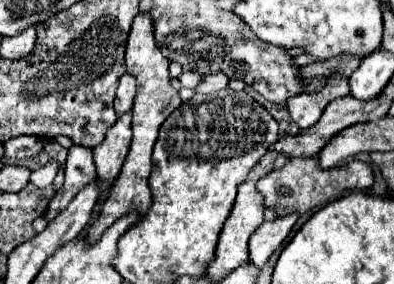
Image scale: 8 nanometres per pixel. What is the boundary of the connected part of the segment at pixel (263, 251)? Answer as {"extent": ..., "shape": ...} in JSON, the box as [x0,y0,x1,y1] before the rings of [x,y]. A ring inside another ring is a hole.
{"extent":[249,212,299,268],"shape":[[[289,212],[287,216],[279,216],[275,220],[263,222],[255,234],[249,238],[249,258],[255,262],[255,266],[263,268],[263,264],[269,260],[269,256],[281,246],[281,242],[291,232],[293,224],[297,222],[299,214]]]}

